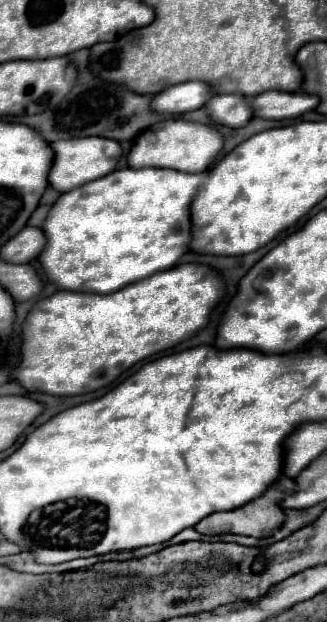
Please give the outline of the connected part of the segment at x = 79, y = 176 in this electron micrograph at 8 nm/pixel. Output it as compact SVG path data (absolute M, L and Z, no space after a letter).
M71 138L71 140L53 142L51 148L55 152L55 160L49 174L49 184L59 192L69 192L85 182L103 178L105 174L117 168L119 158L123 156L121 144L113 142L111 138Z

